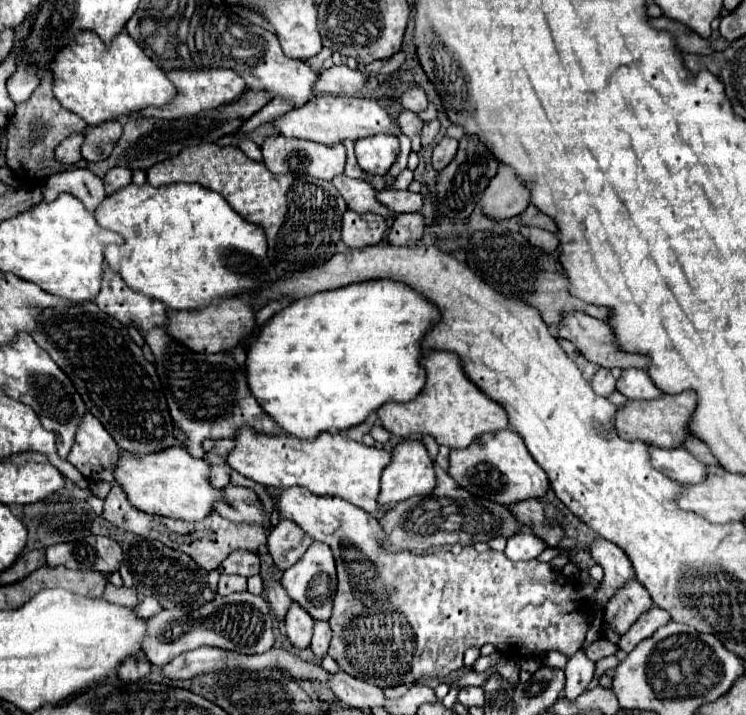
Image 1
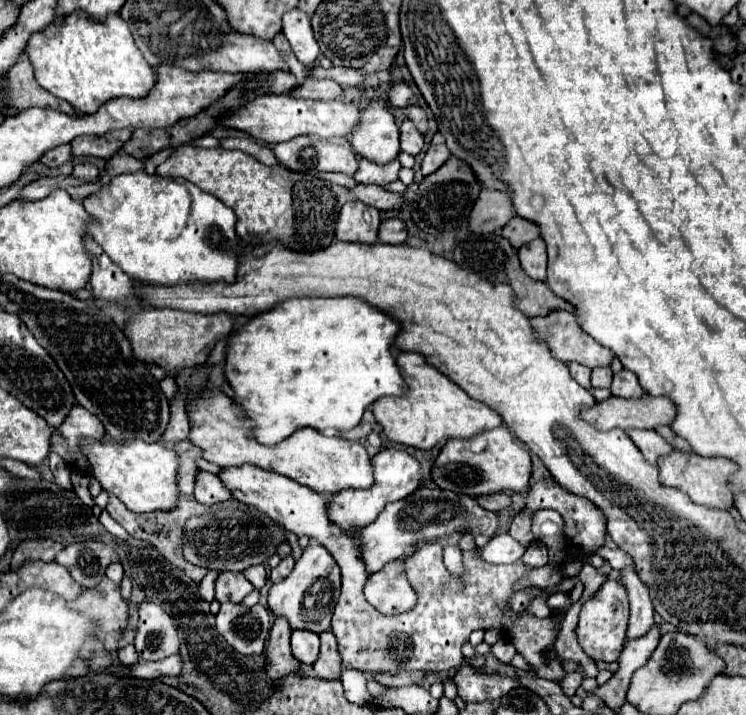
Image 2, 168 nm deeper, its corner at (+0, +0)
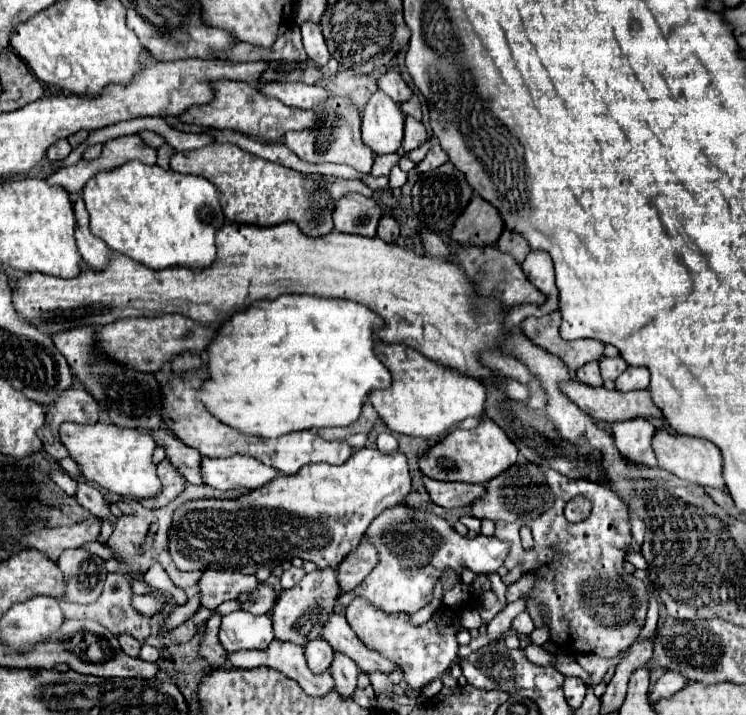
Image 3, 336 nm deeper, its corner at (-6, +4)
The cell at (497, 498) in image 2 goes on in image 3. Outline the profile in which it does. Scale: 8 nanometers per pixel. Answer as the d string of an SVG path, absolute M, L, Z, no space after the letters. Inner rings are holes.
M424 477L424 487L430 493L430 499L444 507L444 509L454 509L454 507L464 507L470 505L474 499L484 495L484 485L464 485L464 483L446 483L446 481L432 481L430 477Z

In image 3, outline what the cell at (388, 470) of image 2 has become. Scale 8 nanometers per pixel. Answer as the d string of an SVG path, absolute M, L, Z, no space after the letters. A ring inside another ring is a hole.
M360 449L356 451L344 465L328 465L328 463L314 463L314 465L306 465L304 469L300 469L298 475L294 477L286 477L286 475L278 475L276 481L272 481L272 485L264 485L260 489L254 489L246 495L240 495L238 499L196 499L196 501L186 501L184 505L180 505L176 511L174 511L174 519L172 519L172 527L170 527L170 533L168 533L168 551L176 563L176 567L180 571L206 571L206 569L220 569L220 571L240 571L240 573L248 573L248 575L254 575L258 571L258 567L278 567L278 565L284 565L288 561L292 561L294 557L300 557L304 561L312 561L316 563L318 569L326 569L328 565L332 567L338 567L340 561L352 553L352 549L356 549L356 545L360 545L360 539L366 531L366 527L370 525L372 519L376 519L384 509L396 505L396 503L402 503L406 499L406 495L410 493L412 489L412 479L410 479L410 473L408 473L408 463L406 463L406 457L396 451L392 455L384 455L380 453L378 449Z

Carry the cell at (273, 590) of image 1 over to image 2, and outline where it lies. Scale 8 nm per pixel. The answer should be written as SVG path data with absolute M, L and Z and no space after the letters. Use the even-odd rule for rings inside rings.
M276 617L272 631L270 631L270 639L266 645L266 659L268 659L268 667L266 673L270 673L270 677L280 679L292 671L296 671L300 667L300 663L294 659L292 651L290 651L290 625L286 625L286 617Z

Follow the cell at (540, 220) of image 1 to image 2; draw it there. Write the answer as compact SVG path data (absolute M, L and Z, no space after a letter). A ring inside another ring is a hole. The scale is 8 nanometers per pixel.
M514 217L508 221L508 225L502 229L502 235L514 245L520 247L528 241L534 241L540 237L540 229L538 225L534 225L532 221L526 221L522 217Z

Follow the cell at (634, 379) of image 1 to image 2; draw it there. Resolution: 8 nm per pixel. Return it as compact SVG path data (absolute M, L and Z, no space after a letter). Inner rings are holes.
M622 369L620 373L614 375L614 381L612 381L610 391L612 391L612 395L626 397L626 399L638 399L638 397L644 397L646 395L644 389L638 383L636 373L632 373L630 369Z

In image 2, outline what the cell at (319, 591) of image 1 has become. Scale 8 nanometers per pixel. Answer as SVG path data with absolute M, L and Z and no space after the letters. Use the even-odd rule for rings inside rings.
M312 543L304 549L292 573L284 581L274 583L270 587L268 607L274 615L284 615L290 621L292 629L308 629L314 633L322 633L330 629L330 619L338 597L340 597L340 569L326 547Z

